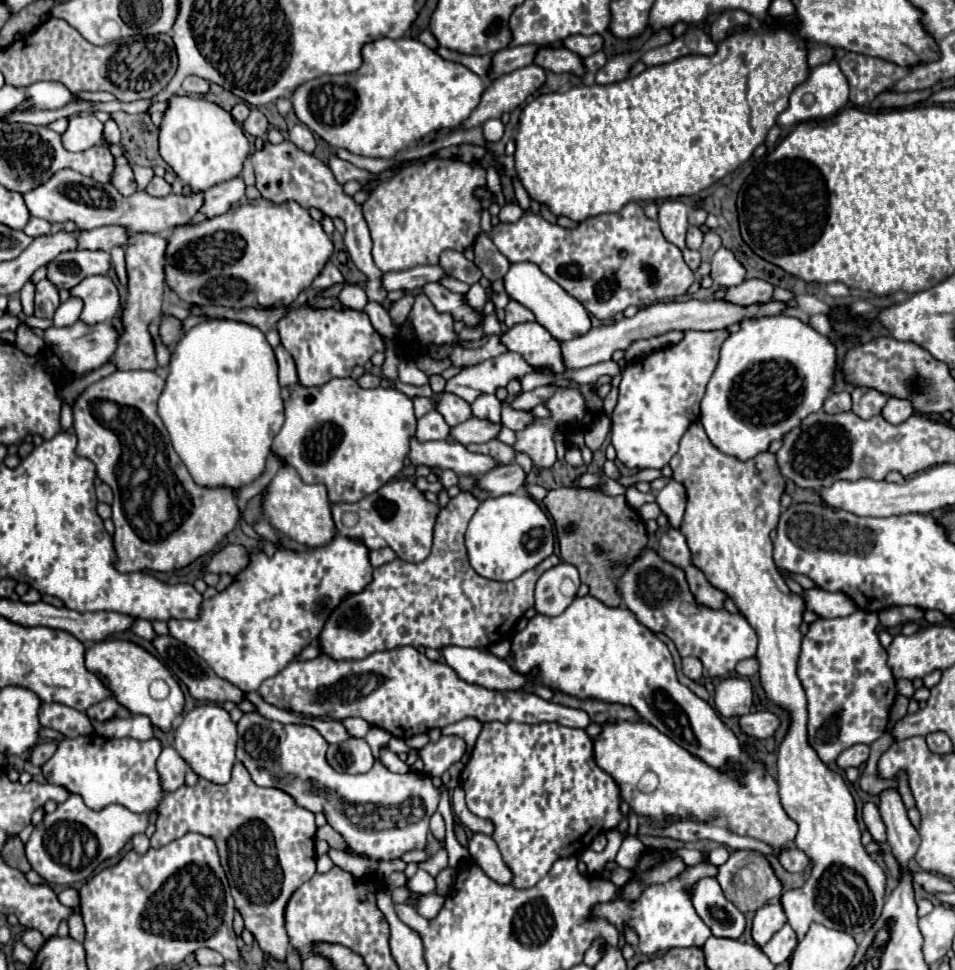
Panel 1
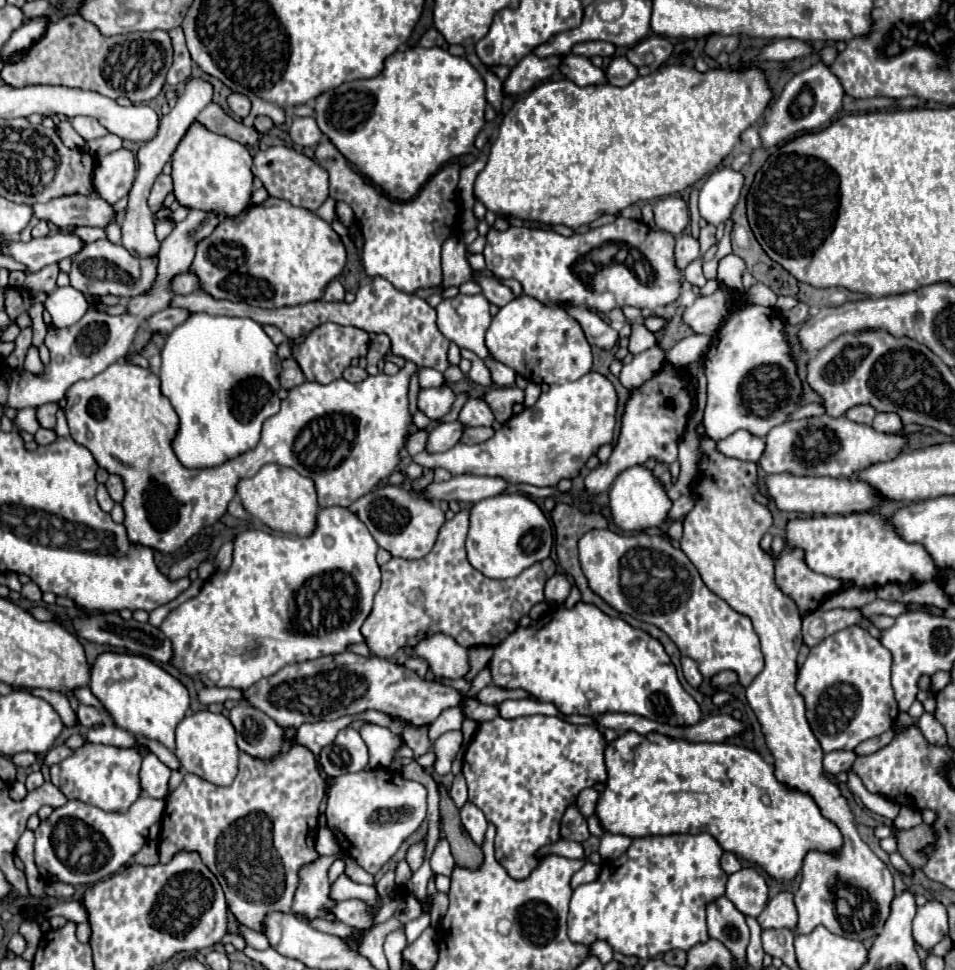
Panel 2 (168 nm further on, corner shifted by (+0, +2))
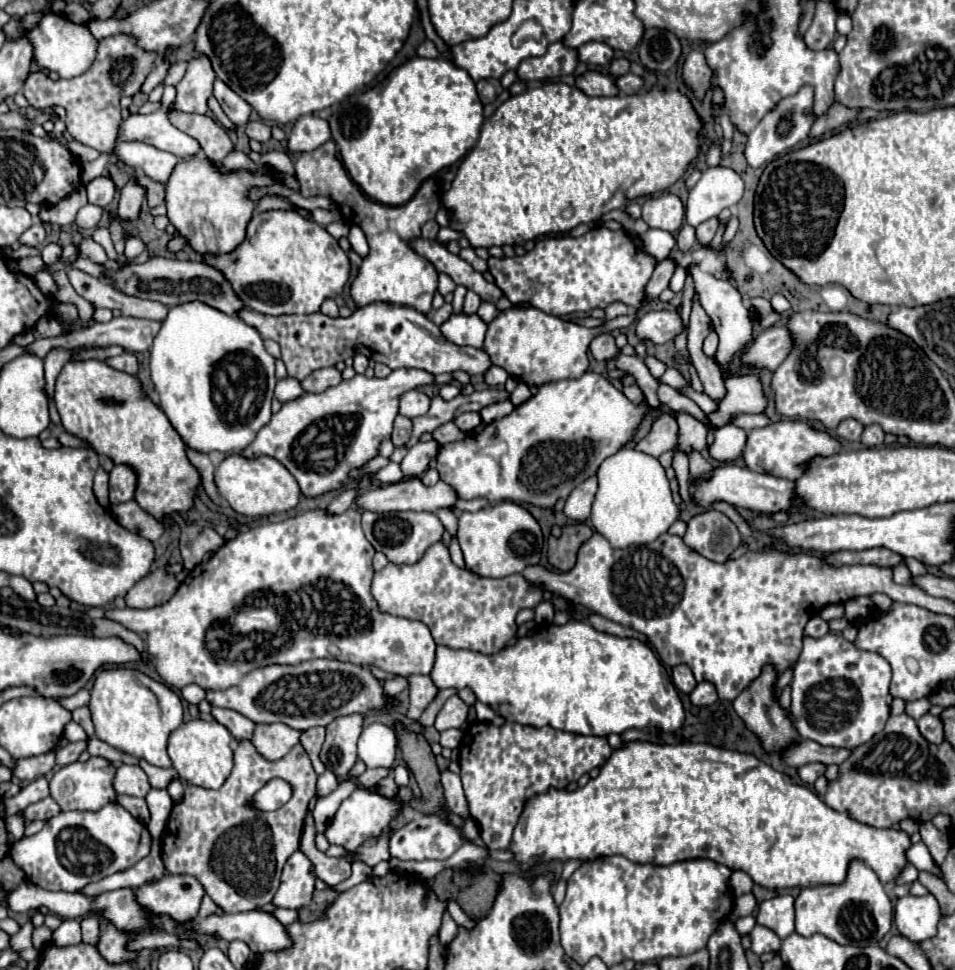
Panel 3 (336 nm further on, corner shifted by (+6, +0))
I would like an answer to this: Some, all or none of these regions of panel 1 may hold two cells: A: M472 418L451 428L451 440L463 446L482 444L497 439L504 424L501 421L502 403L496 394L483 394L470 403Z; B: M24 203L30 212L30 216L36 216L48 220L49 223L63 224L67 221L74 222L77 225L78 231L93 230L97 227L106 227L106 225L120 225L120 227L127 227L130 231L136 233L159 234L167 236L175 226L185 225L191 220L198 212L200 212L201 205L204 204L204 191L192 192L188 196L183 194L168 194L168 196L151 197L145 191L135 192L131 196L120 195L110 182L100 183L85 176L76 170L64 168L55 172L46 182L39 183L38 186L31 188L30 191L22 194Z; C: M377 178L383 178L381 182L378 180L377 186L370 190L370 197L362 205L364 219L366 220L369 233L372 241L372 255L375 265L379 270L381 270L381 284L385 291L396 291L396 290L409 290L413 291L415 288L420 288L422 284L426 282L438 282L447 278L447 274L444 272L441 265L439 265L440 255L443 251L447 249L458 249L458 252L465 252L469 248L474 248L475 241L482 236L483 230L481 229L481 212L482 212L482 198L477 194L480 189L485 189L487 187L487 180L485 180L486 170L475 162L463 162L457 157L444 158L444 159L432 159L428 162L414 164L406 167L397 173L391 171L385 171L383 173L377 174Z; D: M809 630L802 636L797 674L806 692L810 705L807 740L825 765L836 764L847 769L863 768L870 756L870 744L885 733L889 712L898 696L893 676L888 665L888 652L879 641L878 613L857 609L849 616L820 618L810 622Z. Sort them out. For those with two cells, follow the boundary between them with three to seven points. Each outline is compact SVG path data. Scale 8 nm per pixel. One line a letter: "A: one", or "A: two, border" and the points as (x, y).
A: two, border (472, 417), (475, 416), (489, 419), (492, 422), (499, 422)
B: one
C: two, border (437, 263), (419, 264), (406, 270), (382, 272)
D: two, border (869, 745), (866, 743), (854, 743), (847, 747), (836, 758), (836, 761)

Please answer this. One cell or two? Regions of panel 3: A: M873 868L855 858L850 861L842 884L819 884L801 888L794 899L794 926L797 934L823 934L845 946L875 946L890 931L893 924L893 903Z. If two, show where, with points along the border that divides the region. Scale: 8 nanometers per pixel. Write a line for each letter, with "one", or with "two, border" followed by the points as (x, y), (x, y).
A: one

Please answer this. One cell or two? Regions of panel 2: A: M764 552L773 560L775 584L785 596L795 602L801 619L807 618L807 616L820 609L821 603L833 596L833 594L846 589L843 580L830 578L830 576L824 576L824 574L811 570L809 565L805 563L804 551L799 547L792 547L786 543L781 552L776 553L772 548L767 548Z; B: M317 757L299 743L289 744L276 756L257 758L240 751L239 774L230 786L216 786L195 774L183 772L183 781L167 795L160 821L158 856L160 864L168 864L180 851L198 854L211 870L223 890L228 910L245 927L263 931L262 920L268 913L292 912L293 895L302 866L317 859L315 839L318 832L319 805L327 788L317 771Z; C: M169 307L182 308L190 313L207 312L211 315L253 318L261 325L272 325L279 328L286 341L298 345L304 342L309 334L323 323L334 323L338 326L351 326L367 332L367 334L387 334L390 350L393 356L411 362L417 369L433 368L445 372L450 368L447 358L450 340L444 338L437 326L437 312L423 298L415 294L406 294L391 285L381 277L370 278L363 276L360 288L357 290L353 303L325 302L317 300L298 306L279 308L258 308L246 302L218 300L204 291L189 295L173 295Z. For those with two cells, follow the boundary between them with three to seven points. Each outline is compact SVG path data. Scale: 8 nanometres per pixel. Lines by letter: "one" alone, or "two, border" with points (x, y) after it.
A: one
B: one
C: one

